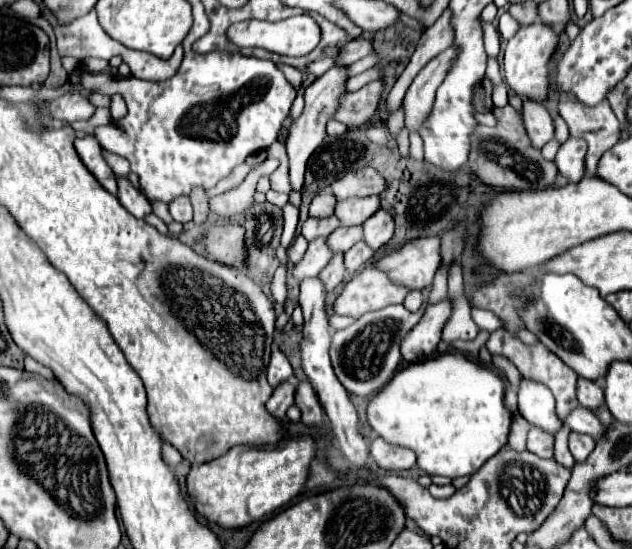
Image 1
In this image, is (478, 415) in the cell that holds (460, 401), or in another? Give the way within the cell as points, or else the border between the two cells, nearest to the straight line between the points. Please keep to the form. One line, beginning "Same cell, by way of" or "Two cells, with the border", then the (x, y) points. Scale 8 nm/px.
Same cell, by way of (464, 413)

